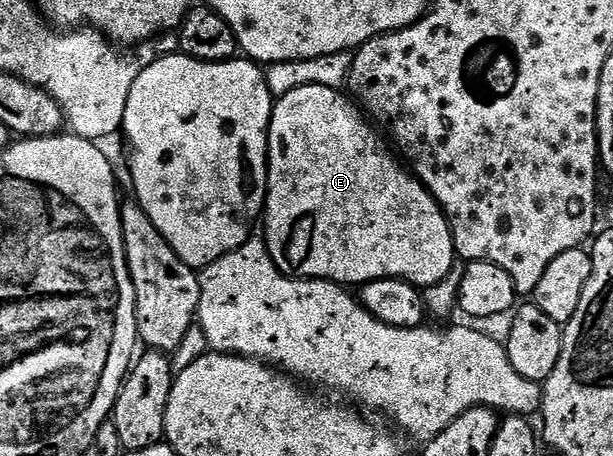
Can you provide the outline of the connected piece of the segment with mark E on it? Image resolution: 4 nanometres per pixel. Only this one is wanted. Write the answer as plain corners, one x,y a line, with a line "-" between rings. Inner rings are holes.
322,86
295,88
295,92
287,92
287,96
274,101
273,115
269,121
269,187
265,193
263,211
263,223
265,222
263,241
280,274
287,274
290,278
324,278
326,282
335,282
346,288
357,288
380,278
398,278
415,287
428,288
439,284
454,273
453,262
458,261
457,249
453,243
449,221
445,219
441,206
431,197
429,189
394,157
386,139
384,137
381,139
376,132
378,133
371,125
370,119
359,109
358,103
341,90

